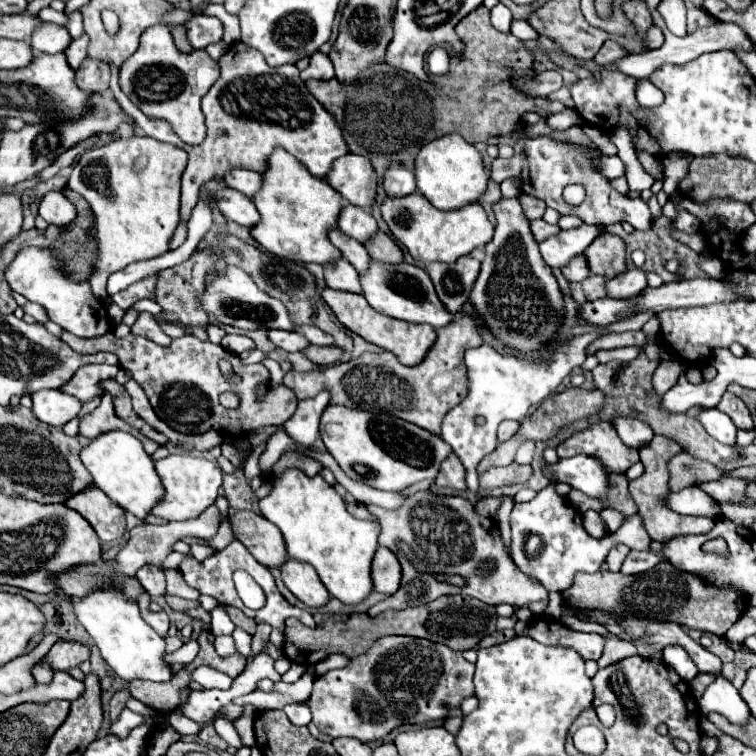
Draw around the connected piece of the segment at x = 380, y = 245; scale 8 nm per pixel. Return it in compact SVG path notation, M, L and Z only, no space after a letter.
M378 232L370 242L366 242L366 250L372 258L376 258L378 262L388 262L388 264L396 264L396 262L404 262L404 252L400 250L400 246L386 236L384 232Z

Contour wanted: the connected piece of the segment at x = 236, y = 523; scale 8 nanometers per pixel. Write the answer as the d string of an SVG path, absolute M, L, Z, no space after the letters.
M238 512L230 518L234 536L250 550L250 554L268 568L282 568L288 560L280 530L264 516L254 512Z

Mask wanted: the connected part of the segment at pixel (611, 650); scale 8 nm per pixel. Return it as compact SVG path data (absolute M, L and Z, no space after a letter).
M608 638L606 640L606 646L604 646L604 654L602 658L598 660L598 666L600 668L606 668L610 664L616 664L628 656L634 656L636 654L636 646L632 642L624 642L624 640L616 640L616 638Z

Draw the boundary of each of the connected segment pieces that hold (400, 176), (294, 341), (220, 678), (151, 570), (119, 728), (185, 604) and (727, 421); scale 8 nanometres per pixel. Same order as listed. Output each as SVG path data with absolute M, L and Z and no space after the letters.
M400 162L390 164L390 168L384 174L384 190L388 192L390 198L400 198L400 196L408 196L416 190L416 176L410 168L406 168Z
M268 330L268 340L286 352L298 352L310 344L302 334L284 332L284 330Z
M200 666L198 670L194 670L192 680L202 684L204 688L218 688L218 690L228 690L232 686L232 682L234 682L234 678L230 678L228 674L216 672L216 670L206 668L206 666Z
M142 566L142 568L136 572L136 578L138 578L140 584L148 590L150 596L160 596L160 594L164 594L166 578L164 578L162 568L156 568L156 566Z
M124 708L122 714L120 714L120 718L118 718L118 722L114 722L110 730L112 730L112 734L124 738L132 728L136 728L136 726L140 726L140 724L144 724L144 722L146 722L146 718L144 718L142 714L136 714L136 712Z
M166 596L166 602L176 612L186 612L190 608L198 608L200 606L198 600L186 600L186 598L178 598L178 596Z
M702 410L700 412L700 422L706 428L706 432L716 438L718 442L726 444L726 446L734 446L736 444L736 424L732 422L732 418L720 410Z

